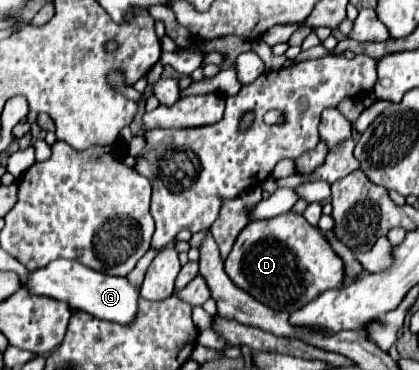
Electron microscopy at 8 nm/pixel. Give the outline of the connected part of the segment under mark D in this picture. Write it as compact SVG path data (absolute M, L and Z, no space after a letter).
M286 211L286 213L272 217L272 219L250 221L242 229L242 233L238 235L238 239L236 239L228 259L224 263L224 269L226 269L228 277L240 289L248 291L254 299L268 305L270 309L288 311L288 313L302 309L304 305L308 305L314 297L318 297L326 289L334 289L334 287L344 285L344 263L342 263L342 259L334 253L326 235L318 227L310 225L304 219L304 215L296 213L296 211Z

